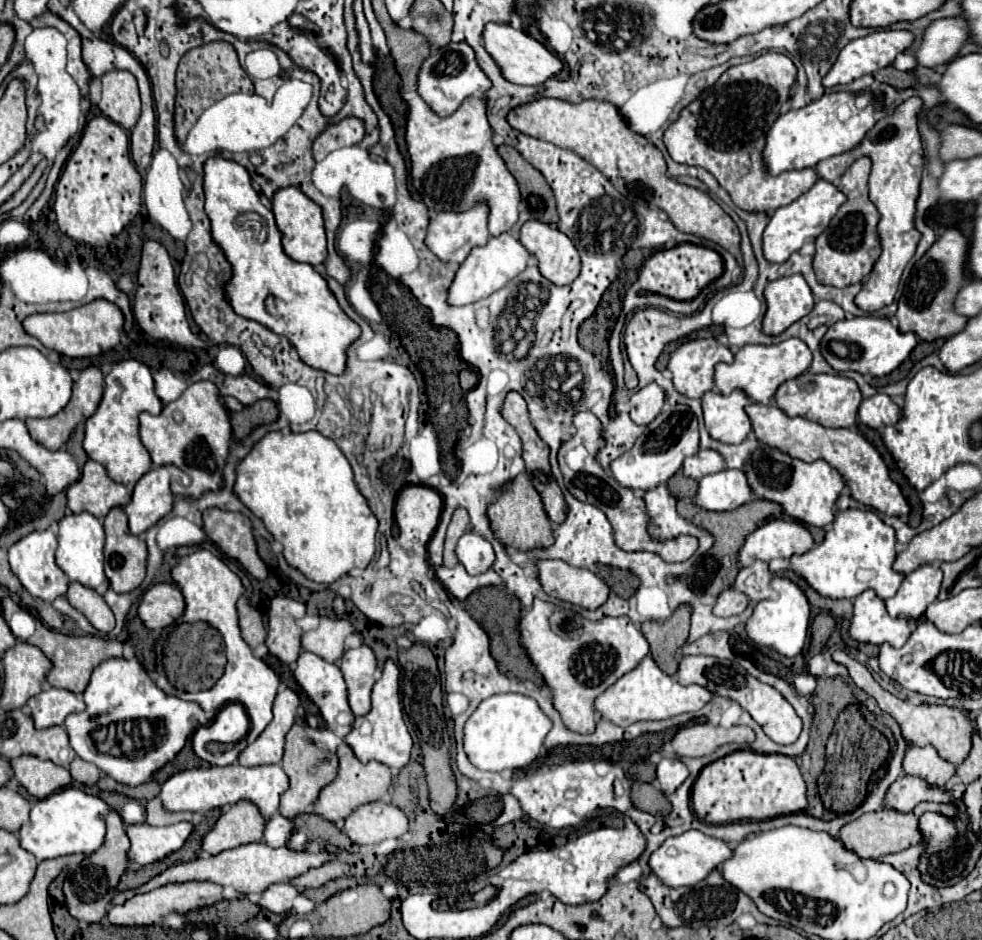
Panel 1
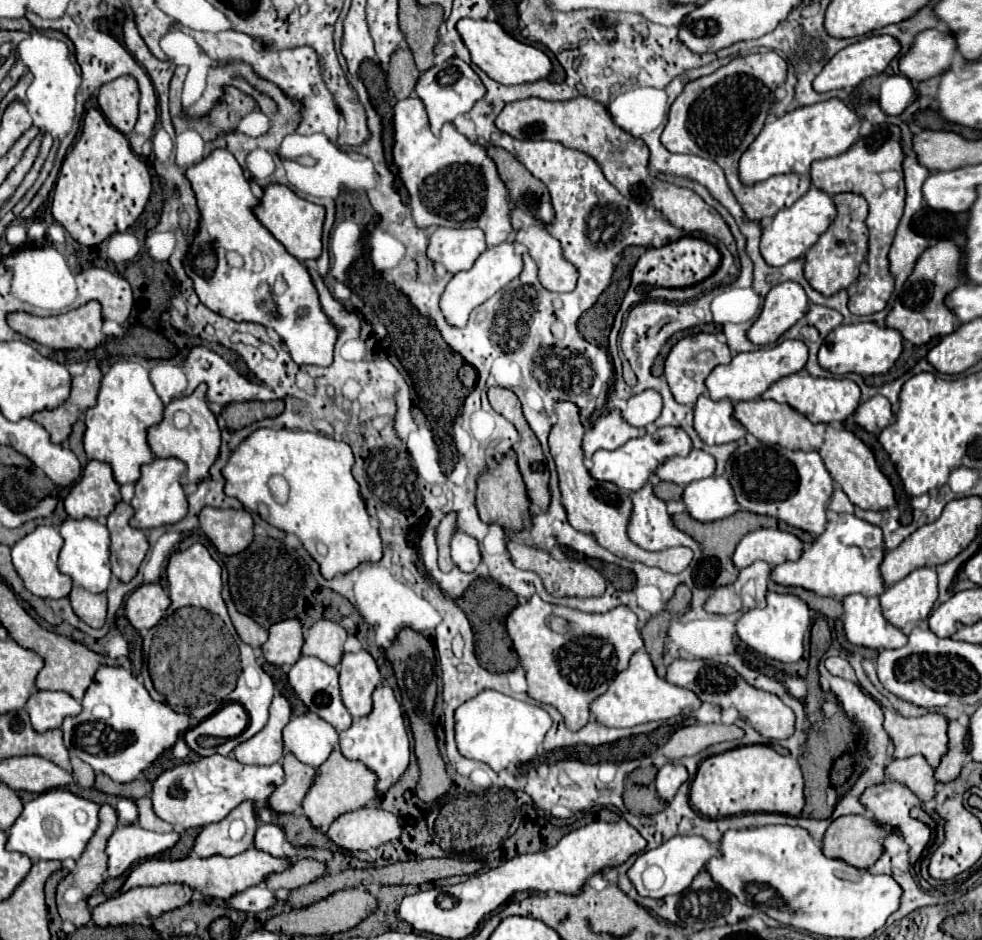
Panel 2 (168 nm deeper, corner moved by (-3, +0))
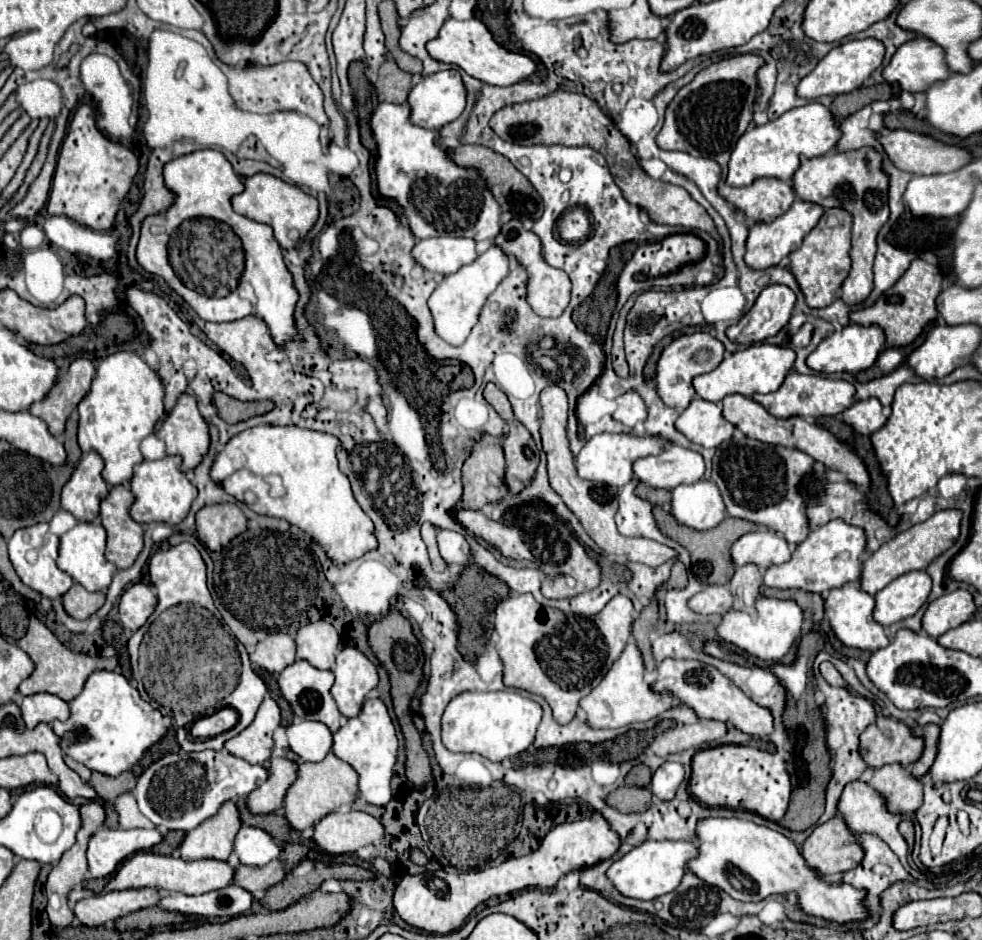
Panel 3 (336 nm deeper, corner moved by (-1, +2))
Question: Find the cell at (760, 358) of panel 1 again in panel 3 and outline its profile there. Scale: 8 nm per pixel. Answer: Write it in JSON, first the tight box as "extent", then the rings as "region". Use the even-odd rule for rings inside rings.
{"extent":[692,343,796,403],"region":[[[770,343],[752,345],[748,349],[728,355],[710,373],[694,377],[692,385],[694,385],[698,397],[702,397],[706,401],[714,401],[714,403],[718,403],[726,395],[734,395],[734,393],[740,393],[744,397],[752,397],[754,393],[772,393],[782,385],[784,377],[792,371],[794,359],[796,359],[796,353],[790,347],[780,347],[780,345],[770,345]]]}

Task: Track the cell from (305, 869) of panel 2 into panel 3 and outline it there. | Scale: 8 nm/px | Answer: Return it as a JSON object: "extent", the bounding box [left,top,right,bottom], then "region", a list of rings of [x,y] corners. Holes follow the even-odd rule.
{"extent":[234,861,286,893],"region":[[[272,861],[262,869],[252,869],[248,865],[236,863],[236,871],[234,871],[234,883],[250,893],[262,893],[268,887],[280,883],[284,879],[286,871],[280,867],[280,861]]]}

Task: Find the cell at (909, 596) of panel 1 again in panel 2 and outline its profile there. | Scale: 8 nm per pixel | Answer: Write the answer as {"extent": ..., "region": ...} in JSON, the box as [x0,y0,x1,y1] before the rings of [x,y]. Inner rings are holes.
{"extent":[880,567,938,627],"region":[[[920,567],[906,579],[888,587],[880,595],[884,617],[894,627],[918,625],[926,621],[938,597],[938,575],[932,567]]]}

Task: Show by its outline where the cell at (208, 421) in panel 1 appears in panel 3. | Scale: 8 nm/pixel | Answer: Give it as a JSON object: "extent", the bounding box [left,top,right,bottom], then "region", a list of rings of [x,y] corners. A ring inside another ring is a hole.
{"extent":[156,393,210,471],"region":[[[184,393],[178,399],[156,437],[166,443],[168,455],[182,455],[182,471],[194,469],[202,461],[210,445],[210,435],[192,395]]]}

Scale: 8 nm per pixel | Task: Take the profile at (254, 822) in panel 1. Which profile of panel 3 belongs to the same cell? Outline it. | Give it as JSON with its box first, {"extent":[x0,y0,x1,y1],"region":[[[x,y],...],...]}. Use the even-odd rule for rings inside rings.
{"extent":[178,801,242,861],"region":[[[226,801],[222,809],[218,809],[218,817],[210,817],[206,825],[198,825],[186,833],[178,851],[184,861],[194,859],[218,859],[226,861],[232,853],[234,837],[242,827],[238,809],[232,801]]]}

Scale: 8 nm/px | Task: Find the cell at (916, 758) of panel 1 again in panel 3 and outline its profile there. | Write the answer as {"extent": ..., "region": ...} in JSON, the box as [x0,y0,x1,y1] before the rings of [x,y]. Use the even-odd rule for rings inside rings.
{"extent":[868,765,922,815],"region":[[[884,765],[876,769],[868,785],[884,797],[890,813],[910,815],[922,805],[922,783],[902,765]]]}

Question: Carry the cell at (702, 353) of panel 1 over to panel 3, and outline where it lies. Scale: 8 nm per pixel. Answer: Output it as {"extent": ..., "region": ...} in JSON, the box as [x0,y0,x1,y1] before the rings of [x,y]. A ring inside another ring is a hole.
{"extent":[656,331,724,411],"region":[[[698,331],[698,333],[682,335],[682,337],[674,339],[662,351],[662,355],[658,359],[658,367],[656,367],[656,391],[658,391],[658,397],[664,401],[664,405],[684,411],[690,405],[690,401],[694,399],[694,395],[696,395],[696,391],[692,387],[692,379],[696,375],[708,373],[714,367],[718,367],[722,359],[724,359],[722,343],[718,339],[714,339],[712,335],[708,335],[708,333]]]}

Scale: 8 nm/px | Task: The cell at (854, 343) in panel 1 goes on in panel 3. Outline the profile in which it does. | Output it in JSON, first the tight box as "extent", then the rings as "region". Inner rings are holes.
{"extent":[806,323,884,373],"region":[[[852,323],[852,325],[846,325],[842,331],[826,337],[816,347],[816,351],[806,359],[806,365],[818,373],[842,373],[842,371],[858,373],[872,367],[882,349],[884,349],[884,333],[878,325],[862,327]]]}

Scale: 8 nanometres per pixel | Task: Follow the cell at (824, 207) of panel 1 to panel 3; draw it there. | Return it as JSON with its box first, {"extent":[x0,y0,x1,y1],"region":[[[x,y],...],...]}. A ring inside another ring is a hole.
{"extent":[744,199,824,269],"region":[[[796,199],[790,205],[790,209],[784,215],[780,215],[778,219],[774,219],[772,223],[754,223],[750,227],[750,233],[746,239],[746,253],[744,253],[746,265],[752,269],[768,269],[768,267],[778,265],[784,257],[788,257],[794,249],[800,247],[804,235],[816,227],[822,213],[824,213],[824,209],[820,205]]]}

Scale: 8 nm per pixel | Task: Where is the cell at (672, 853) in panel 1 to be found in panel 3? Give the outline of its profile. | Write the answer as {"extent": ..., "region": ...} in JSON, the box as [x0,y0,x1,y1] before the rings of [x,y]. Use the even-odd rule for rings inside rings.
{"extent":[606,841,698,901],"region":[[[644,841],[628,851],[622,859],[614,861],[606,871],[606,877],[624,897],[654,901],[656,897],[666,895],[678,887],[686,871],[686,863],[696,855],[698,847],[692,841]]]}

